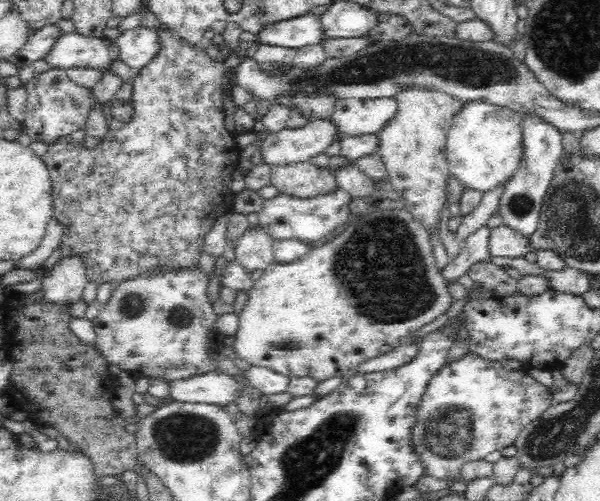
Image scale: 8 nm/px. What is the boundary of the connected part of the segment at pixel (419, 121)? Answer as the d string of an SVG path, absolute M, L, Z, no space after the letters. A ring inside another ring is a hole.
M408 89L396 95L399 110L379 131L379 149L389 175L390 187L405 199L404 208L425 231L439 229L440 211L447 203L447 181L451 171L445 141L454 116L464 107L458 99L436 91Z

